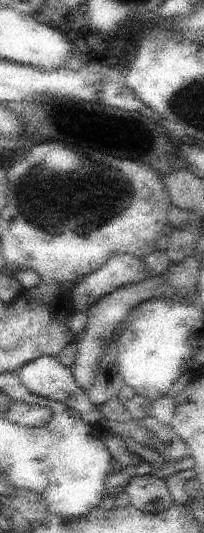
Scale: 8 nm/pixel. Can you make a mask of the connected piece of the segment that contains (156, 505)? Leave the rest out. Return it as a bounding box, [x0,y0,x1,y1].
[124,473,174,515]

